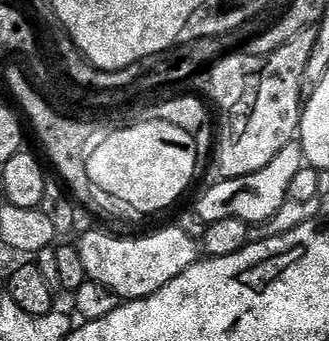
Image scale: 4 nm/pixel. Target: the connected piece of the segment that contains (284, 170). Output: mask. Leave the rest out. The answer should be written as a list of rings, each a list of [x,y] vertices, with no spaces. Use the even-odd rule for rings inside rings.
[[[299,141],[285,144],[261,172],[253,172],[249,176],[224,178],[215,180],[215,183],[204,192],[196,204],[195,210],[199,213],[200,223],[216,222],[217,220],[241,220],[248,224],[258,224],[269,220],[289,200],[289,183],[305,164],[303,146]]]

